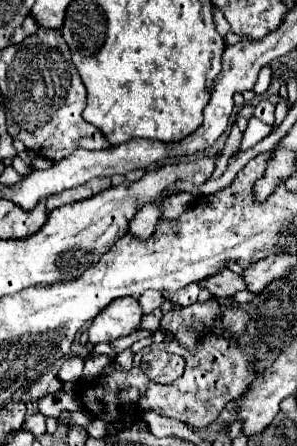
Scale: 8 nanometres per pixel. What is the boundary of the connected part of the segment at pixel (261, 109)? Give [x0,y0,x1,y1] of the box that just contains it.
[255,99,275,125]

